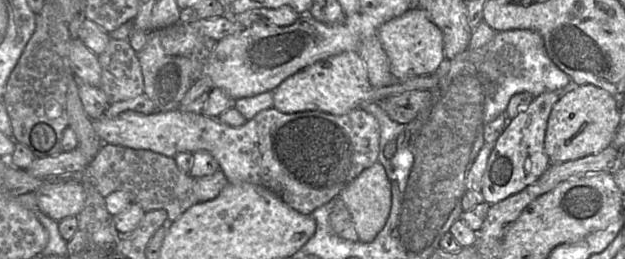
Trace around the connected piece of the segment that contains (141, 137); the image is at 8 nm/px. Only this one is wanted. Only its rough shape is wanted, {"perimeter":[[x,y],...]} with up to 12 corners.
{"perimeter":[[272,107],[179,109],[92,125],[103,144],[207,151],[304,215],[377,163],[379,123]]}

